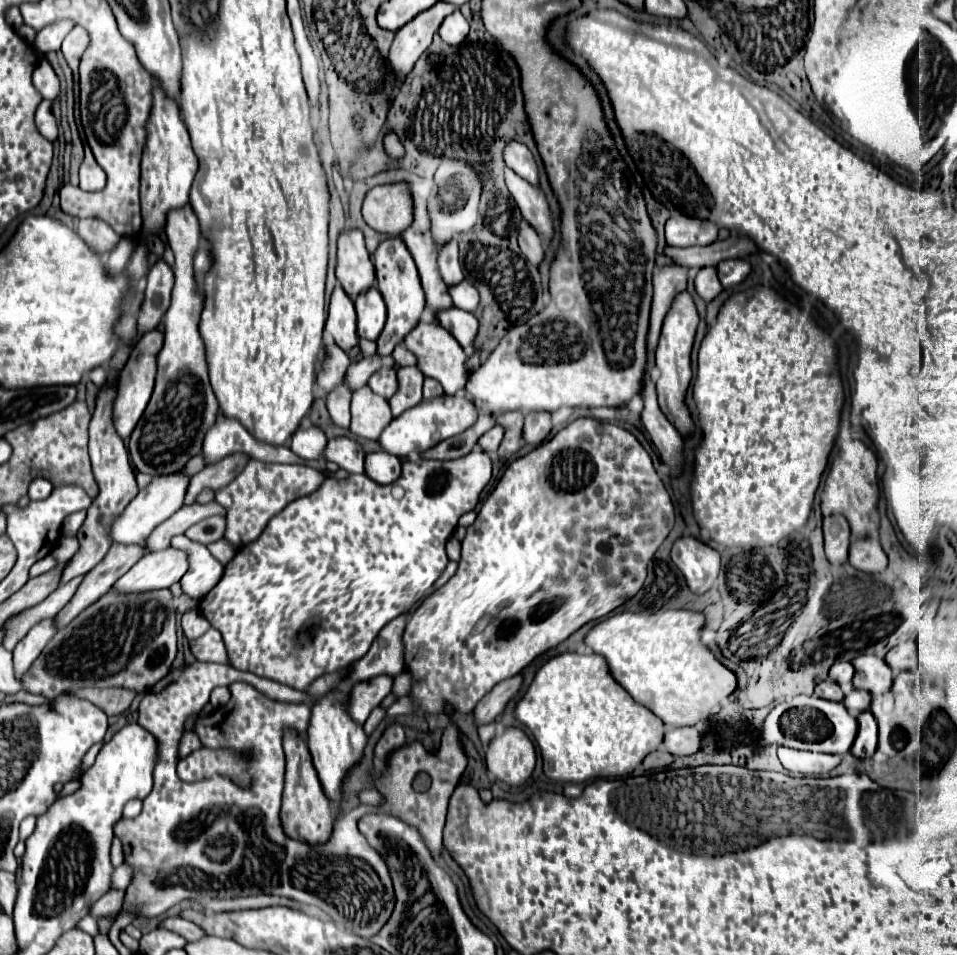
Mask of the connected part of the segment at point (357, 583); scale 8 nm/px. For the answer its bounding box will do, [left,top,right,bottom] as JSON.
[199,448,491,690]

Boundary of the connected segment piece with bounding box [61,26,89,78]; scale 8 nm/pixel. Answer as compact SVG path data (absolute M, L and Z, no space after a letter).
M75 26L75 28L65 36L65 40L63 40L61 50L63 50L65 60L67 60L67 64L71 66L75 78L77 78L77 72L79 72L79 60L81 60L83 52L87 50L87 46L89 46L89 34L87 34L87 30L81 28L81 26Z

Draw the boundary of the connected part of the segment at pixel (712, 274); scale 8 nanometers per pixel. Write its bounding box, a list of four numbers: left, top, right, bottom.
[695,266,721,302]

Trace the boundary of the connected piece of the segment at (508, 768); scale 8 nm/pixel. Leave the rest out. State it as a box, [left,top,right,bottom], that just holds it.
[485,728,535,786]

